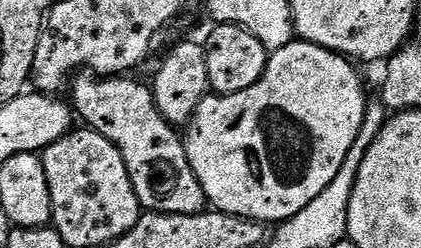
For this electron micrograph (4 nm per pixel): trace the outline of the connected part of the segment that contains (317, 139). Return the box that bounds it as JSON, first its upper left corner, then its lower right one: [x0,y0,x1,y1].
[184,40,368,224]

